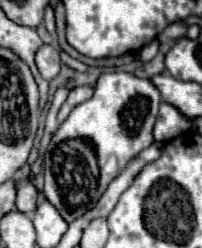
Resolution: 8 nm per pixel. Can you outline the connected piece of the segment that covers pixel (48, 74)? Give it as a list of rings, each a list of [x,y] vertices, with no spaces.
[[[47,44],[41,46],[35,56],[35,62],[37,62],[37,68],[45,80],[53,80],[61,70],[59,50],[55,46],[47,46]]]

